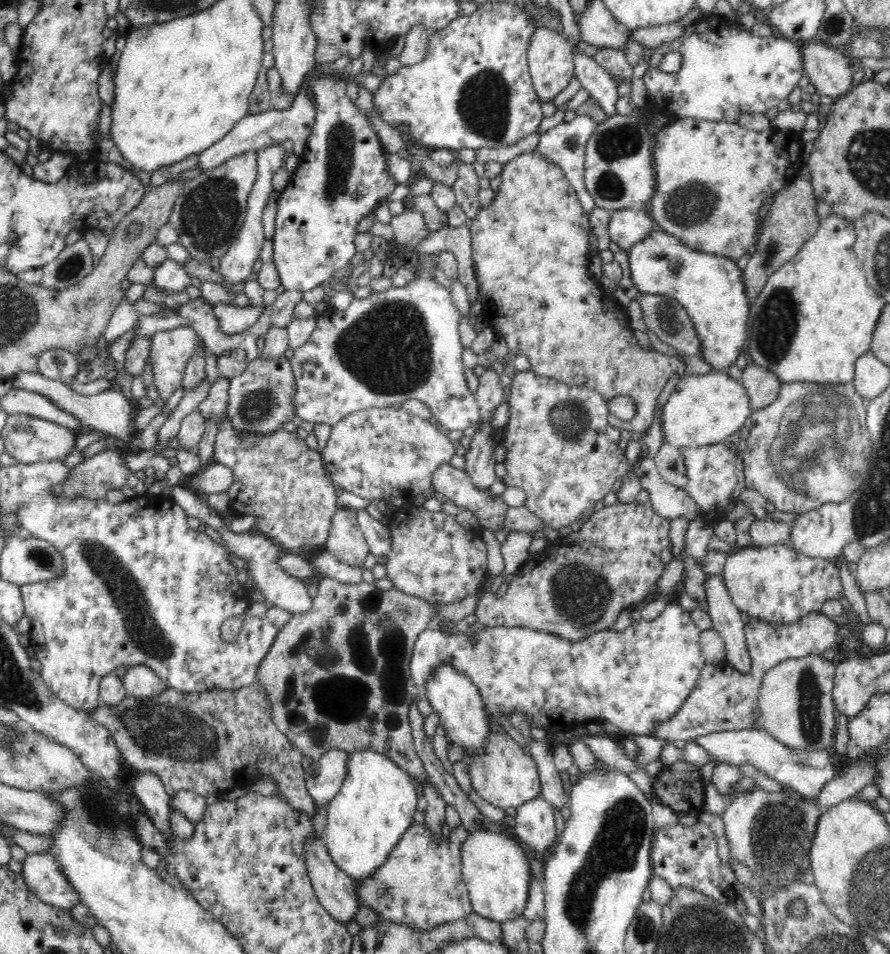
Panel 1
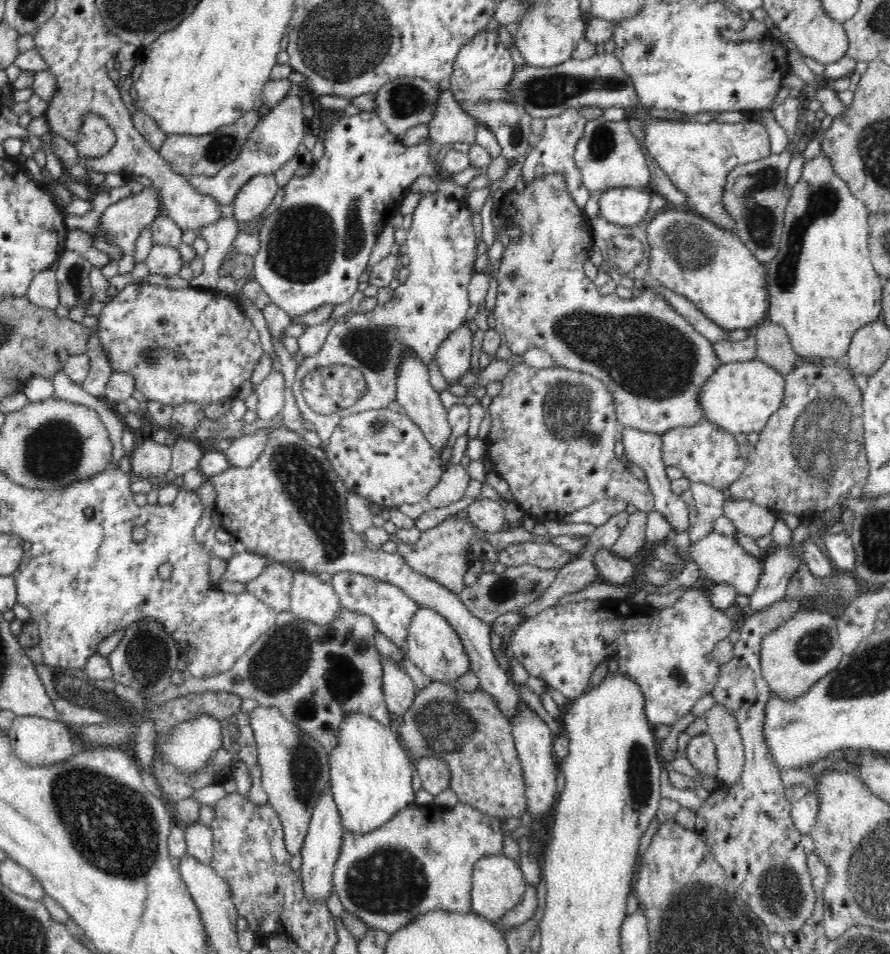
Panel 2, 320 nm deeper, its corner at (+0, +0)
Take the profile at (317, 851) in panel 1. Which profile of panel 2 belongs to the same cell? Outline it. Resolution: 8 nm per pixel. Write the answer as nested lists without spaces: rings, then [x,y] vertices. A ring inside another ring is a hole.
[[[258,706],[249,713],[249,725],[257,742],[258,763],[262,769],[260,784],[268,795],[284,830],[284,841],[291,855],[301,852],[314,807],[330,783],[329,754],[306,731],[282,715],[274,706]]]

